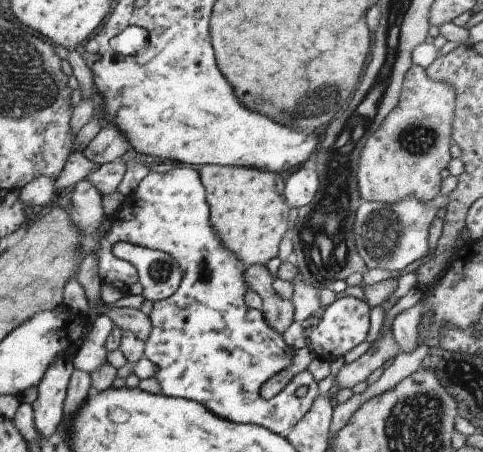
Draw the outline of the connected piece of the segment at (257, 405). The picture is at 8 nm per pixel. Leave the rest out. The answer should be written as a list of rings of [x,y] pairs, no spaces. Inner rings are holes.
[[[180,164],[166,173],[149,173],[134,193],[127,197],[120,214],[115,216],[114,226],[106,232],[110,234],[108,238],[102,232],[102,226],[109,216],[104,208],[103,192],[88,179],[86,182],[80,181],[73,188],[72,220],[84,232],[80,248],[86,257],[92,252],[100,258],[100,274],[104,283],[110,282],[125,292],[133,284],[140,282],[136,265],[115,253],[116,246],[122,242],[171,254],[181,262],[184,269],[181,289],[172,298],[155,303],[150,314],[154,321],[154,330],[150,340],[147,341],[147,357],[160,366],[160,372],[155,378],[161,384],[162,393],[169,397],[198,401],[222,418],[237,423],[259,424],[280,436],[290,436],[298,420],[304,418],[314,400],[317,400],[318,394],[321,394],[318,383],[312,378],[309,369],[306,369],[298,372],[298,376],[278,396],[274,396],[272,400],[264,398],[262,394],[264,384],[292,366],[294,358],[298,356],[297,349],[286,342],[284,333],[270,326],[263,310],[250,308],[246,304],[246,293],[253,290],[246,280],[248,266],[224,246],[224,240],[218,236],[218,230],[212,224],[209,193],[202,180],[201,171],[192,166],[185,168]],[[302,386],[307,387],[307,393],[303,397],[298,397],[296,391]]]

